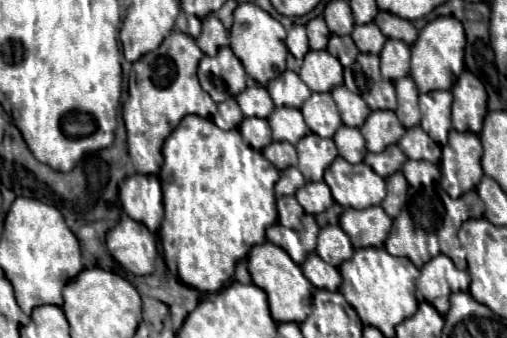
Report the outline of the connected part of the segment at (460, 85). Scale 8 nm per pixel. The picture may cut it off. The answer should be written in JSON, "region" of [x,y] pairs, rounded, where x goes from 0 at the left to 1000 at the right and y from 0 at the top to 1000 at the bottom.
{"region":[[[913,210],[893,257],[893,287],[893,376],[901,388],[945,393],[961,340],[961,275],[953,246],[929,210]]]}

